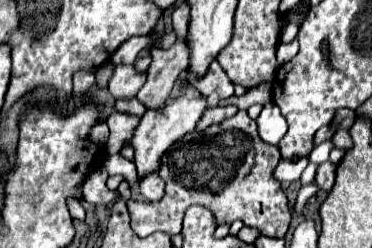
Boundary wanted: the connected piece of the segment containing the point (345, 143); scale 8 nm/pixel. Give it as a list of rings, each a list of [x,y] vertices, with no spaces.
[[[338,129],[338,131],[334,133],[334,137],[332,137],[332,143],[334,143],[334,147],[338,147],[338,149],[352,147],[352,139],[350,139],[350,135],[348,135],[346,129]]]

